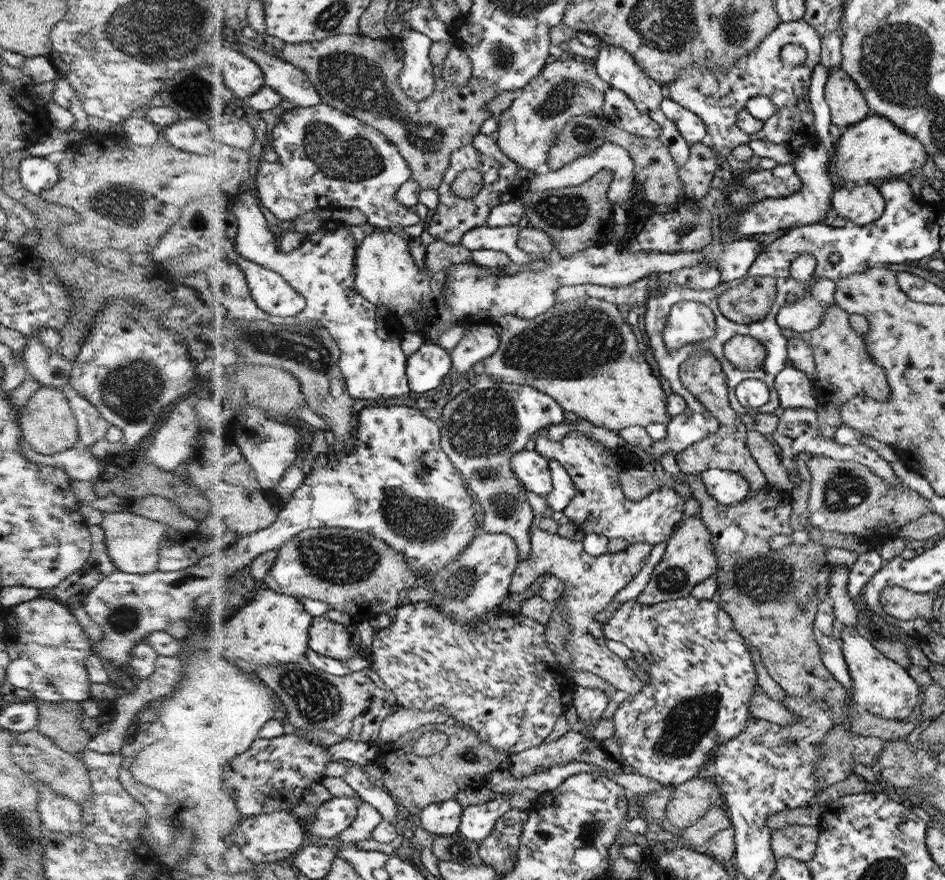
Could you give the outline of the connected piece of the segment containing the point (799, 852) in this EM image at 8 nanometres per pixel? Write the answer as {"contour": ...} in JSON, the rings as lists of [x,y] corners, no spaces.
{"contour":[[[786,826],[772,830],[771,850],[776,861],[786,857],[810,862],[815,859],[819,829],[812,826]]]}

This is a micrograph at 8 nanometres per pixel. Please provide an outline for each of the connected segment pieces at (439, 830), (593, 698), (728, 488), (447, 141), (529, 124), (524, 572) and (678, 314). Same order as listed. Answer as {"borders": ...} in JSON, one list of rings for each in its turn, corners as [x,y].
{"borders":[[[[456,799],[428,806],[420,815],[421,825],[439,837],[460,833],[463,807]]],[[[577,687],[573,705],[576,708],[579,722],[581,722],[577,725],[577,728],[582,734],[589,736],[586,729],[583,729],[583,726],[589,726],[589,724],[598,722],[598,718],[602,718],[602,712],[607,710],[606,704],[609,702],[609,696],[599,688]]],[[[713,468],[700,475],[707,493],[720,504],[731,505],[742,502],[746,494],[751,491],[751,485],[746,477],[739,472]]],[[[361,34],[336,35],[323,41],[311,43],[286,43],[282,48],[282,58],[303,68],[315,85],[321,88],[325,104],[332,105],[342,112],[355,116],[370,126],[380,129],[392,142],[395,142],[406,160],[411,164],[413,177],[422,185],[424,190],[436,189],[442,186],[446,173],[452,164],[452,155],[460,148],[473,142],[479,134],[480,126],[484,120],[492,118],[486,105],[500,94],[486,79],[477,79],[473,76],[463,87],[453,87],[445,77],[445,63],[450,51],[455,47],[456,41],[434,41],[430,58],[434,64],[434,78],[436,90],[434,95],[424,102],[416,102],[406,94],[401,75],[405,67],[405,45],[398,38],[378,39]]],[[[574,58],[550,61],[502,112],[495,131],[499,147],[520,168],[536,170],[547,162],[551,147],[570,119],[584,114],[602,117],[603,95],[610,87],[595,72],[595,62],[580,62]]],[[[532,524],[529,539],[531,540],[529,557],[523,561],[519,561],[518,566],[515,568],[515,575],[511,580],[510,592],[524,592],[540,575],[551,574],[556,577],[561,583],[560,593],[556,602],[560,604],[561,611],[565,614],[565,619],[569,622],[570,629],[570,634],[566,636],[564,642],[566,651],[572,657],[572,666],[567,668],[570,677],[573,678],[573,674],[578,671],[589,672],[609,682],[615,689],[623,692],[625,695],[638,694],[642,690],[644,682],[636,676],[636,673],[627,666],[622,658],[614,654],[606,646],[607,638],[604,636],[602,624],[594,619],[594,614],[605,610],[608,604],[612,602],[616,593],[638,576],[640,570],[644,568],[644,564],[647,563],[653,546],[645,542],[635,542],[630,543],[625,549],[618,552],[606,552],[600,556],[592,556],[583,550],[583,544],[581,542],[564,538],[558,534],[550,534],[540,528],[536,528],[535,524]]],[[[683,301],[670,309],[663,340],[668,350],[712,339],[716,333],[715,316],[704,304]]]]}

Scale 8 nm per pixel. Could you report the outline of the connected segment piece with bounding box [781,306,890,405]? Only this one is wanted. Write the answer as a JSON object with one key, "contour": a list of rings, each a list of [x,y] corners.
{"contour":[[[838,306],[828,307],[824,313],[824,321],[820,327],[812,331],[798,333],[791,329],[782,329],[786,338],[804,340],[813,348],[816,375],[814,385],[821,402],[832,402],[833,405],[845,403],[855,396],[872,396],[873,399],[887,401],[890,396],[890,387],[884,370],[876,366],[867,344],[864,344],[864,335],[851,327],[850,313],[844,312]]]}

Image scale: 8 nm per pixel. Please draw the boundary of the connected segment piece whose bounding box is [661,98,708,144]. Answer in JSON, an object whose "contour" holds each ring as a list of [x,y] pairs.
{"contour":[[[670,98],[663,100],[661,109],[689,144],[707,140],[708,128],[700,115]]]}

